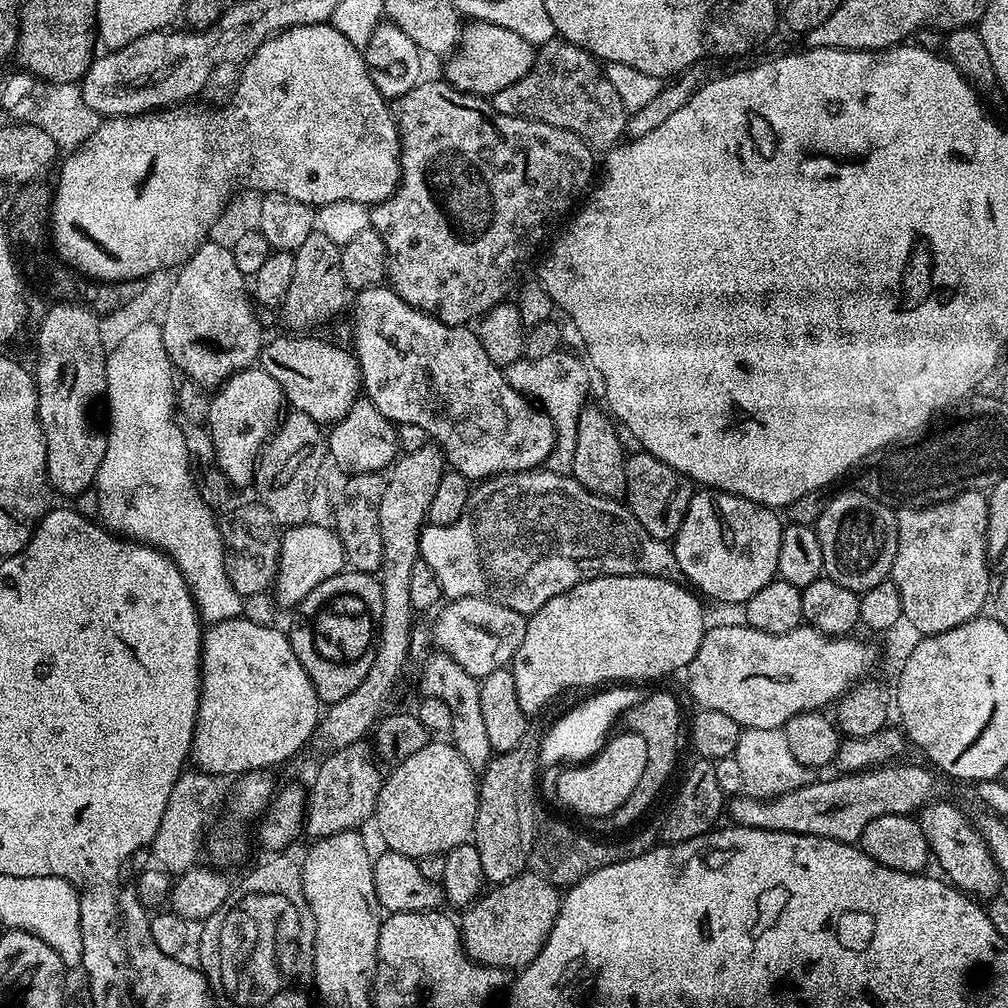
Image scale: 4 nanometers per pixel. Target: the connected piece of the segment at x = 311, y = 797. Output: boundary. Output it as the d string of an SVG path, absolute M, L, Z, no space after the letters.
M367 743L351 744L337 752L327 753L320 764L320 769L316 772L316 777L312 780L312 788L306 792L306 807L304 809L304 832L312 835L312 838L338 834L339 832L350 832L363 829L363 824L373 819L376 815L376 803L382 783L382 772L376 769L376 764L372 761L374 757L373 749L367 748Z

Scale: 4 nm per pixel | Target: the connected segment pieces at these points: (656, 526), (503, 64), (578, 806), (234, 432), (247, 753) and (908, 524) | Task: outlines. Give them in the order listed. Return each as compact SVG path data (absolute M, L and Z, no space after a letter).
M636 450L624 461L626 466L626 490L624 496L628 509L642 522L642 530L654 538L665 542L671 541L682 526L686 510L690 506L690 498L694 491L693 481L674 470L674 466L666 466L658 458L648 452Z
M474 20L463 25L460 42L456 51L447 57L448 65L445 66L442 76L459 92L490 98L498 90L506 90L506 86L518 82L518 78L525 76L534 66L537 51L537 45L526 42L526 38L514 34L514 30Z
M620 730L612 741L605 743L600 751L587 762L568 766L556 780L556 796L572 812L580 816L611 817L612 813L634 794L634 786L638 786L638 778L642 778L642 770L646 770L646 742L637 732Z
M259 366L235 372L211 393L206 425L212 433L216 451L215 467L228 484L244 488L255 481L260 453L268 443L268 437L276 431L285 408L282 386L278 386L278 382L274 382L274 378L270 378L270 374Z
M243 618L210 624L203 629L200 705L190 757L191 763L199 771L227 778L246 772L272 770L275 764L286 763L303 744L311 741L322 715L322 702L317 698L302 662L294 654L292 643L278 629Z
M983 491L963 492L952 500L928 508L901 508L895 518L896 557L890 579L894 586L898 586L906 624L917 628L924 636L933 636L954 630L954 626L962 626L981 615L990 600L990 561L986 556L987 495Z

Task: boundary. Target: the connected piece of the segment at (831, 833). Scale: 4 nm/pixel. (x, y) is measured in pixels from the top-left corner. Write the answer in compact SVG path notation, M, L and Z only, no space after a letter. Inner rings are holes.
M912 764L909 768L884 766L855 774L836 774L833 780L813 779L798 790L790 790L772 800L736 794L727 801L726 816L733 825L775 832L793 832L856 844L861 834L879 816L912 816L937 799L936 776L931 767Z

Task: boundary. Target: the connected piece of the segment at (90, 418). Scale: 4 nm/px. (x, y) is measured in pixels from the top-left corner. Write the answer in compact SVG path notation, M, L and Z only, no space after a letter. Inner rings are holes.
M56 302L47 309L35 329L36 340L40 343L40 357L34 367L36 397L38 398L38 414L40 425L46 438L46 454L48 455L48 483L64 496L75 498L96 483L98 466L102 466L102 458L106 454L108 441L102 427L102 405L108 395L108 379L106 366L108 352L104 348L104 340L100 337L100 324L95 312L75 302Z

